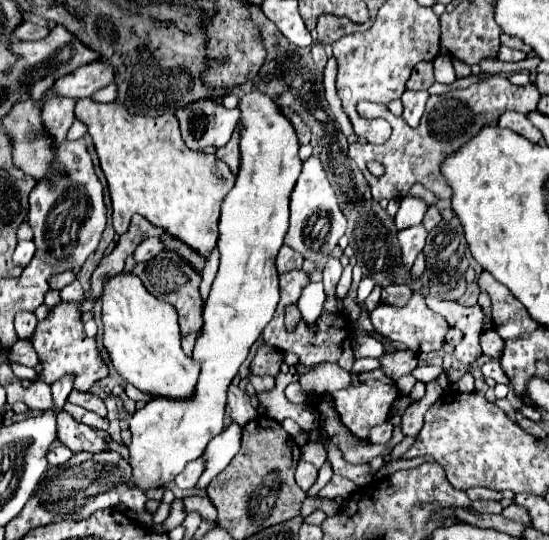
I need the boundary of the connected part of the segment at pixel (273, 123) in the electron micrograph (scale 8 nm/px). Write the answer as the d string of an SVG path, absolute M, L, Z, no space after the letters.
M251 92L239 100L241 108L241 120L243 130L241 130L241 168L237 174L237 182L233 190L225 196L223 206L221 206L221 220L219 220L219 252L221 252L221 262L219 262L219 272L215 276L215 282L211 286L209 298L205 300L203 306L203 328L201 336L195 342L193 348L193 360L201 364L201 374L199 382L195 386L195 394L189 398L165 398L165 396L155 396L151 398L141 410L137 410L131 416L131 434L133 442L129 444L129 454L131 460L129 464L133 466L133 482L141 488L157 488L165 482L171 482L187 462L197 460L209 440L217 436L223 430L223 414L227 406L227 388L231 380L235 378L239 366L247 358L253 342L261 336L263 328L269 324L273 318L273 312L279 302L279 288L277 288L277 270L275 270L275 256L279 248L283 246L283 236L289 228L289 194L299 178L301 172L301 160L297 156L299 142L295 136L293 126L289 120L279 112L279 106L275 102L261 94L261 92Z

